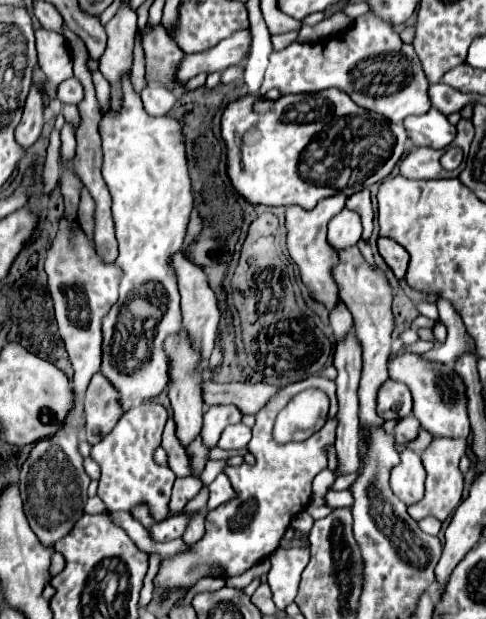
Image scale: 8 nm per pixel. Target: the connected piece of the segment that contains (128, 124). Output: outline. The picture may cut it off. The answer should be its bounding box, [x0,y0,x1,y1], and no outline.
[98,71,194,409]

